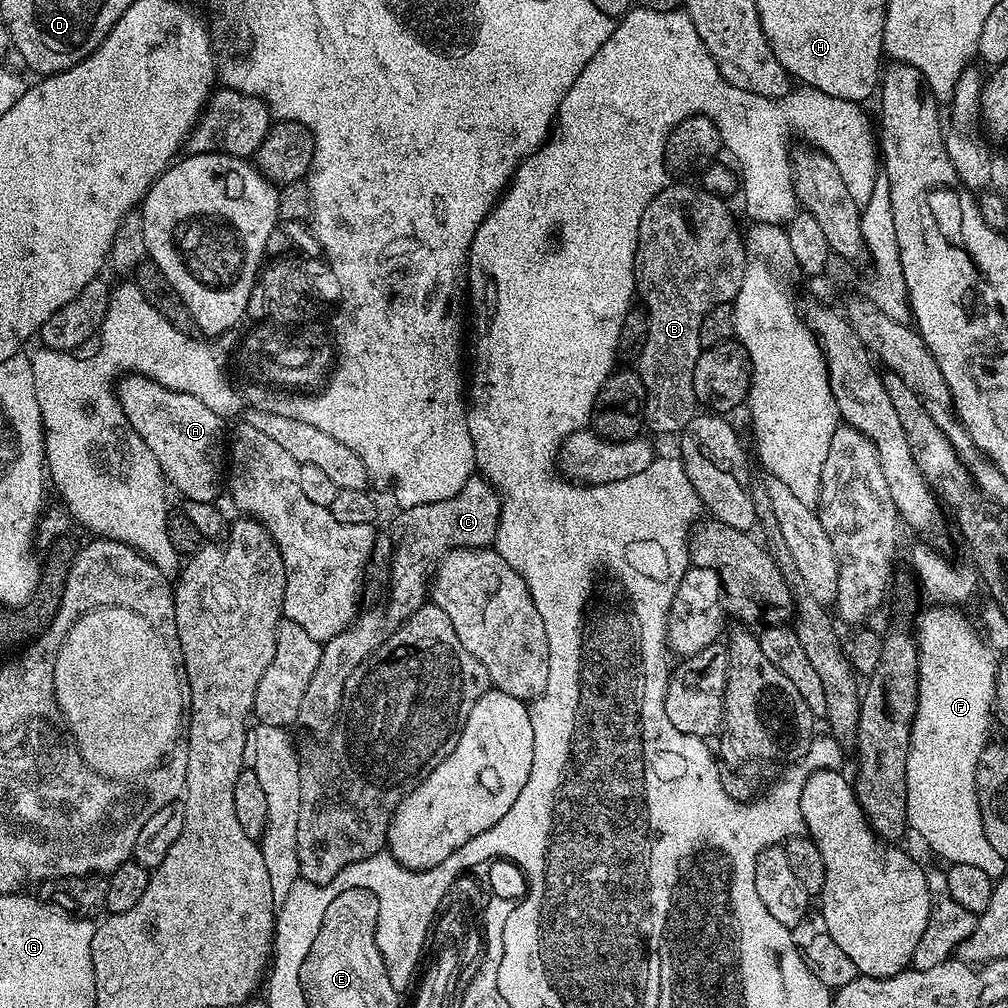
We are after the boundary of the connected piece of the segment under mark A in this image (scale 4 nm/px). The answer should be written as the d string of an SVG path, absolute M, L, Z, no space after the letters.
M128 373L127 376L121 377L115 385L115 390L131 428L146 443L154 458L158 459L165 481L171 487L173 485L184 496L185 501L213 503L219 492L222 492L222 481L226 470L226 456L220 442L223 419L198 401L196 395L172 391L136 373Z

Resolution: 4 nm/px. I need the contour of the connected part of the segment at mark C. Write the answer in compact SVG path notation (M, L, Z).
M473 474L446 502L426 502L422 506L410 506L397 511L388 528L388 540L379 541L374 556L376 572L388 576L376 584L377 604L366 612L361 611L351 626L334 638L323 641L318 658L318 670L306 686L302 706L298 706L296 724L308 732L331 732L336 717L340 715L342 694L350 674L371 652L378 650L410 614L414 614L430 596L430 581L437 564L455 548L486 548L496 539L496 527L500 525L501 495L483 476Z

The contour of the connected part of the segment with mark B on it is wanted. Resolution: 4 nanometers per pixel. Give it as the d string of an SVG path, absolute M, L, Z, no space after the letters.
M669 183L646 206L638 226L638 246L634 254L636 296L648 313L648 333L640 345L638 371L646 386L648 404L644 408L647 431L679 434L698 415L698 401L694 390L694 366L698 362L702 345L700 331L702 318L719 304L731 304L750 261L746 240L736 229L736 220L725 201L703 186Z

